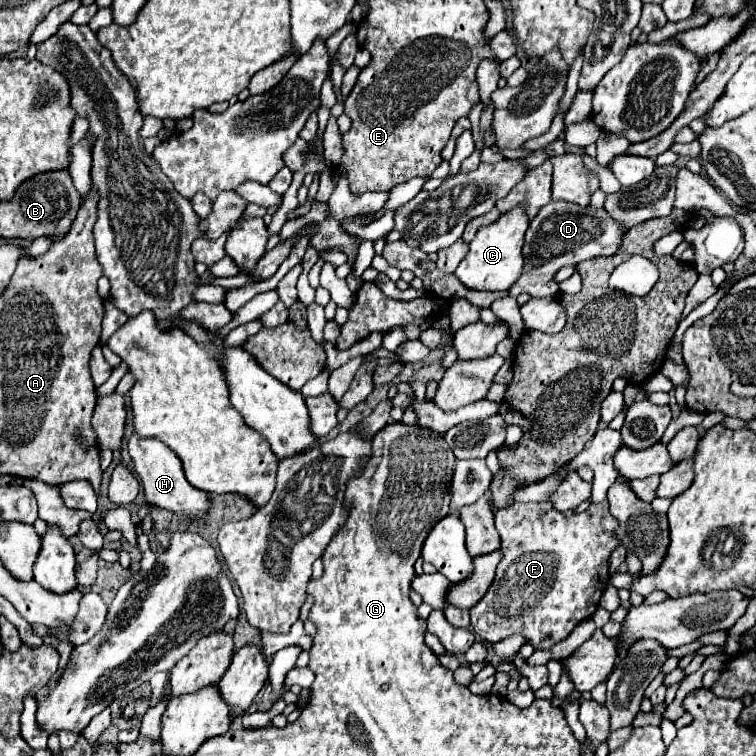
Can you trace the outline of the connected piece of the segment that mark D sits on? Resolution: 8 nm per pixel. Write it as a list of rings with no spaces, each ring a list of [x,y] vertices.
[[[550,201],[530,221],[530,227],[526,231],[526,243],[524,243],[524,249],[522,249],[524,267],[522,267],[522,273],[516,279],[516,283],[510,287],[510,295],[512,297],[518,297],[520,293],[528,293],[532,297],[552,297],[552,295],[556,295],[558,293],[558,283],[554,281],[554,275],[556,275],[558,269],[562,269],[564,265],[578,265],[580,261],[586,261],[586,259],[614,255],[614,251],[620,249],[624,233],[626,233],[626,229],[622,229],[616,223],[616,219],[612,219],[604,209],[596,209],[592,205],[590,207],[580,207],[580,205],[574,205],[574,203],[566,203],[566,201]]]

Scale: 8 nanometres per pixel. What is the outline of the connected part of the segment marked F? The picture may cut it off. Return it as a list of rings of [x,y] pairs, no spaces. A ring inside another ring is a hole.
[[[514,503],[496,511],[496,529],[502,537],[504,559],[496,569],[496,579],[478,605],[470,609],[472,631],[486,643],[498,643],[514,633],[528,637],[534,649],[550,649],[566,639],[572,629],[590,619],[598,609],[604,585],[610,581],[608,563],[612,551],[620,545],[616,539],[616,517],[610,515],[608,503],[592,503],[584,513],[566,517],[550,503]]]

